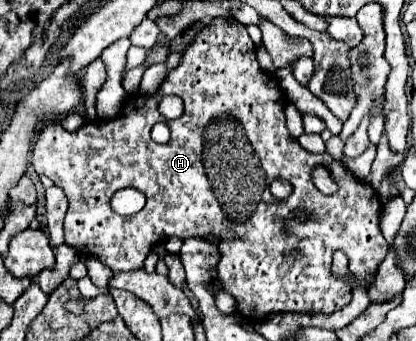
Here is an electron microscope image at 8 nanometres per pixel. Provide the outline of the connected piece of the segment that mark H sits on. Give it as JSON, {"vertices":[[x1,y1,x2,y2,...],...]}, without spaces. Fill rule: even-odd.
{"vertices":[[213,18,211,24,207,24,197,36,195,40,191,42,191,46,183,52,183,60,181,64,171,70,165,78,165,82,161,84,161,88,147,96,147,94,131,94,131,98,125,100,125,106,121,110,121,114,117,118,113,118,113,122,89,122,85,124,83,128,75,130,75,132,69,132,65,128,61,128,59,124,51,124,51,126,45,126,33,146,33,168,37,174,45,174,49,176,55,186,61,186,65,190,65,196,69,200,69,210,65,214,65,244,73,246,79,254,87,256,97,256,103,264,107,264,113,272,119,272,119,270,137,270,137,268,143,268,143,262,147,258,147,254,151,252,153,244,169,238,169,236,179,236,179,238,191,238,191,236,219,236,219,252,221,252,221,260,217,266,217,272,219,282,221,282,221,288,225,292,229,292,235,302,237,302,237,314,239,316,245,316,245,320,251,320,251,322,257,322,257,320,263,320,271,314,281,314,281,312,291,312,291,314,331,314,331,312,337,312,341,310,345,304,349,304,351,300,351,290,347,284,343,284,341,280,335,280,335,276,331,274,331,258,333,258,333,252,339,248,341,252,345,252,345,256,349,258,349,270,351,274,355,274,357,278,361,280,367,280,371,282,377,274,377,268,379,264,383,262,385,254,387,254,387,248,389,244,385,242,381,230,379,230,379,216,381,216,381,200,377,198,377,192,363,180,355,180,351,174,345,172,345,166,337,160,333,160,329,154,309,154,305,152,297,140,293,140,289,136,289,130,285,126,285,114,283,114,283,108,285,108,285,94,281,92,279,88,279,80,275,78,275,74,269,74,265,72,257,58,255,58,255,46,253,46,253,40,249,38,247,30,245,30,245,24,239,24,239,22,227,22,223,18],[163,94,177,94,183,102,185,102,185,112,181,118,177,120,167,120,165,116,161,116,159,112,159,100,163,98],[155,122,165,122,169,128,171,128,171,140,167,144,157,144,153,138,151,138,151,126],[317,166,325,166,333,180,337,182,339,190,331,196,325,196,321,194,315,184,313,184,313,170],[273,180,285,180,293,186,293,192,289,198,285,200,279,200,275,198,271,192,269,192,269,184],[119,188,137,188,141,190,145,196,147,196,147,204,145,208,139,212,139,214,133,214,133,216,119,216,111,210,111,196,119,190]]}

